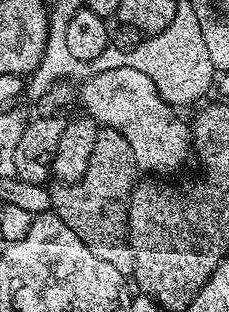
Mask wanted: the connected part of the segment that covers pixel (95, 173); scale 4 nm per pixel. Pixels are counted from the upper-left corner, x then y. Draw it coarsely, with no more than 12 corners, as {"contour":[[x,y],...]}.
{"contour":[[101,127],[83,178],[51,209],[98,258],[135,267],[128,202],[139,172],[125,136]]}

